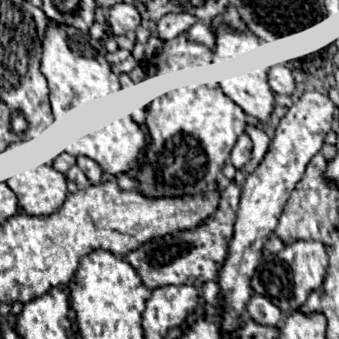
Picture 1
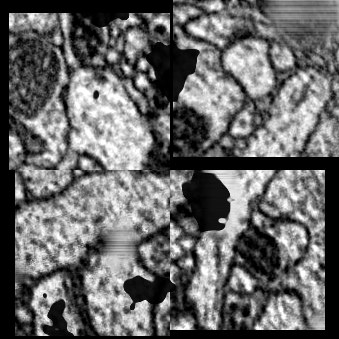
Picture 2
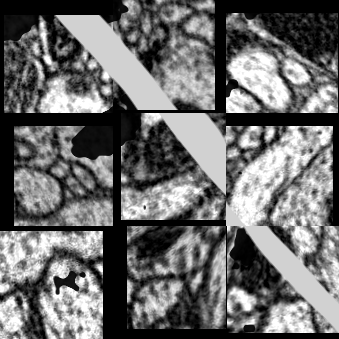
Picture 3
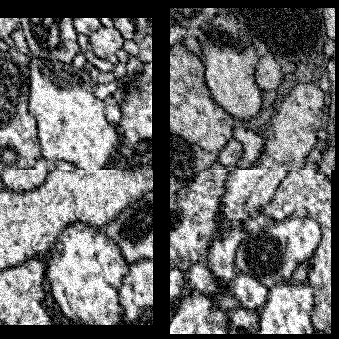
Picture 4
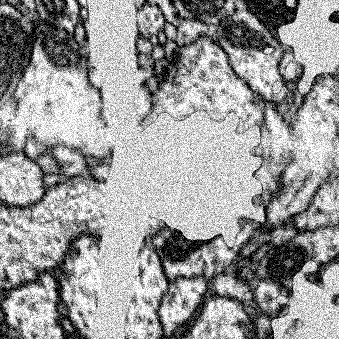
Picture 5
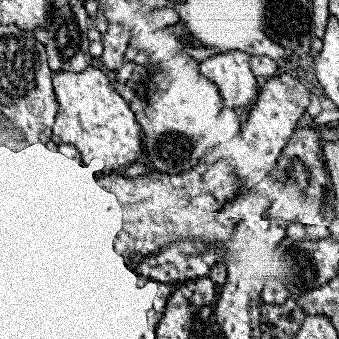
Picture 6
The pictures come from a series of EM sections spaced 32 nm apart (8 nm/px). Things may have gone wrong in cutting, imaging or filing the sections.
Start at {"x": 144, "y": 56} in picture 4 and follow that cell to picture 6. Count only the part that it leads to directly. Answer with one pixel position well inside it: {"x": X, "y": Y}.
{"x": 157, "y": 19}

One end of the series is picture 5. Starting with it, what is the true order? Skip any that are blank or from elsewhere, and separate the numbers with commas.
5, 4, 1, 3, 2, 6

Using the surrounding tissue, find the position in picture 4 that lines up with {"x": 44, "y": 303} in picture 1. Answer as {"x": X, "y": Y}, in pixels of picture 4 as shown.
{"x": 19, "y": 271}

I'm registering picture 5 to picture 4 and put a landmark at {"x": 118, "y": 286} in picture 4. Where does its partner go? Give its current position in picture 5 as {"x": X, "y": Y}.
{"x": 158, "y": 306}

